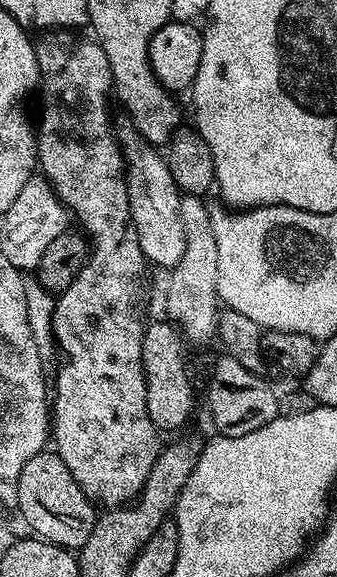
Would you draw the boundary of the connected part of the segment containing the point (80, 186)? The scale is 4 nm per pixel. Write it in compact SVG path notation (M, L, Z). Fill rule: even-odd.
M54 28L44 31L36 39L37 48L37 73L39 75L39 94L41 90L41 123L38 121L35 126L35 137L37 139L37 164L40 173L46 182L52 186L57 193L57 199L65 205L70 215L86 230L87 241L90 245L89 253L81 270L71 280L71 284L62 294L56 295L53 303L53 340L58 351L65 353L65 363L57 370L57 379L51 382L51 442L55 447L56 454L61 457L63 464L67 464L71 476L79 480L79 488L95 504L105 508L116 508L132 503L137 495L141 493L143 484L151 472L159 453L157 437L159 431L151 416L147 412L147 384L145 383L145 369L143 368L143 336L145 335L146 323L141 322L141 281L145 278L147 263L143 256L143 248L139 248L139 236L135 232L135 224L129 207L127 196L127 180L125 179L125 156L121 152L121 143L118 135L113 134L113 126L109 123L109 110L105 107L105 97L110 97L114 89L113 73L107 64L107 52L92 37L84 38L81 32L73 28Z

